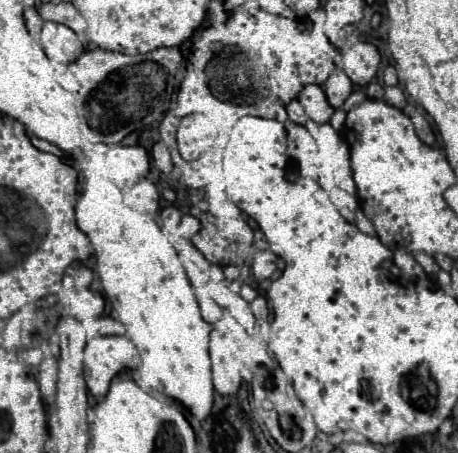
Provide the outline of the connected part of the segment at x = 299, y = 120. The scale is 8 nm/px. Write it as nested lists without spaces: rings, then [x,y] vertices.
[[[292,100],[292,102],[286,106],[286,110],[288,110],[288,118],[290,118],[292,122],[296,122],[296,124],[306,124],[308,116],[306,116],[306,112],[304,112],[304,108],[302,108],[302,104],[300,104],[298,100]]]

